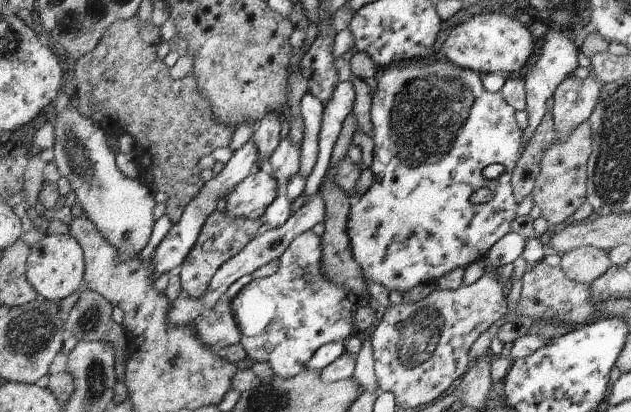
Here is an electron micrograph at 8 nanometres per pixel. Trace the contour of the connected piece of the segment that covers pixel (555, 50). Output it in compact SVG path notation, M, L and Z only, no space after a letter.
M553 29L541 39L541 53L537 63L529 69L525 76L525 90L526 90L526 113L528 115L527 129L523 132L523 141L525 147L527 143L533 139L533 133L537 129L537 125L541 125L541 119L544 119L545 113L550 110L551 99L560 87L561 83L569 77L570 73L579 67L579 53L580 49L575 45L570 36L568 29L564 31L556 31Z

